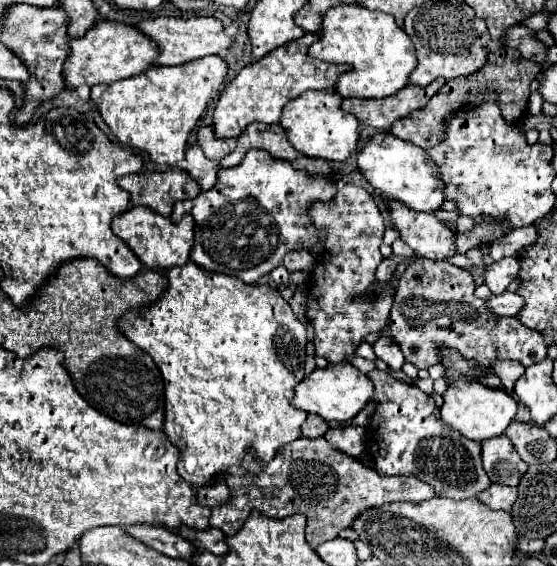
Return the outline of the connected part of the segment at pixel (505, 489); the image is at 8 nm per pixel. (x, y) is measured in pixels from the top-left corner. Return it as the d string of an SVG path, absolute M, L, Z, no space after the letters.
M492 484L488 490L478 494L480 502L490 506L492 510L510 510L512 504L516 502L516 496L518 496L518 488L504 484Z

